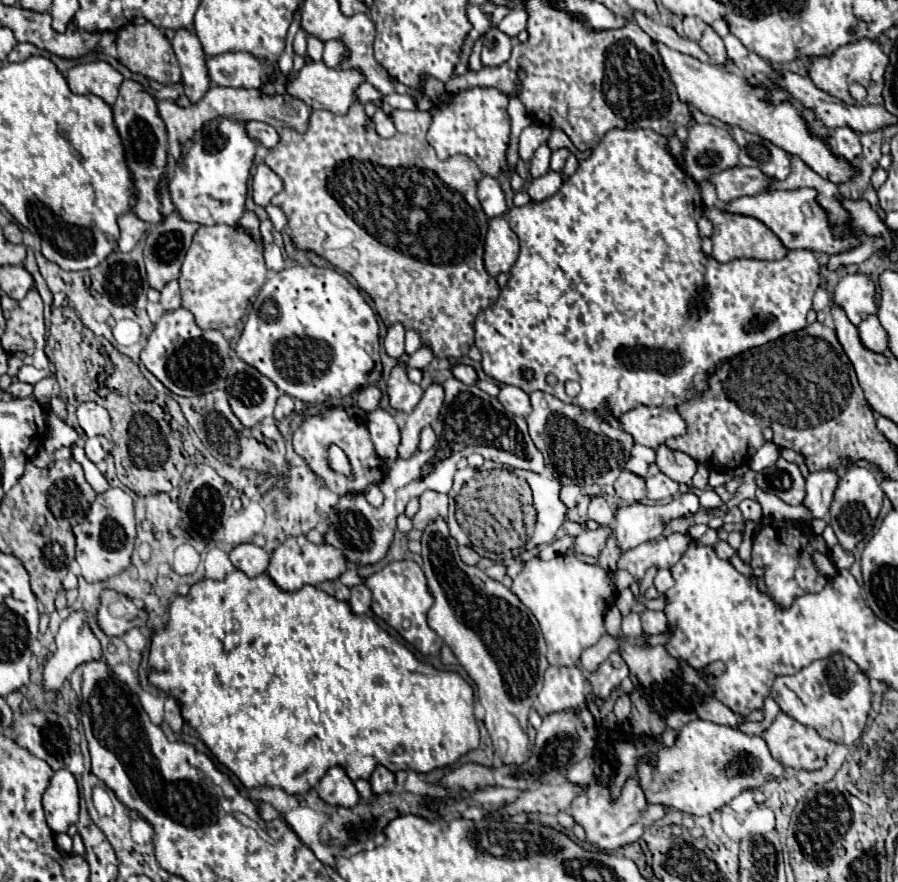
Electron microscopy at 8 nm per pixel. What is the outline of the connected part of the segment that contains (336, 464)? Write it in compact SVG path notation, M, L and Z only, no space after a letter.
M330 445L330 447L328 447L328 465L330 465L330 469L336 471L336 473L346 475L346 477L352 477L352 467L350 467L350 463L348 463L348 457L346 457L346 453L344 453L340 447L336 447L336 445Z

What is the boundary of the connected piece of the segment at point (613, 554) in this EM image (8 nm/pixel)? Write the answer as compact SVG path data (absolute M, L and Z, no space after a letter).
M610 533L608 535L608 539L606 539L606 547L602 549L602 553L598 555L598 561L600 561L600 565L606 569L606 571L610 571L610 573L614 573L612 569L616 567L616 561L618 561L618 557L620 557L620 547L618 547L618 543L616 543L616 537L614 537L614 533Z

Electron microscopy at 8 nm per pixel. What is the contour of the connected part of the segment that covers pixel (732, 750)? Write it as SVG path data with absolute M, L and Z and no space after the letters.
M702 719L686 723L680 729L676 745L658 749L654 755L656 769L642 763L638 765L638 777L642 789L646 789L646 799L694 815L712 813L746 789L760 789L766 775L780 775L784 769L770 757L760 735L746 735L740 729Z

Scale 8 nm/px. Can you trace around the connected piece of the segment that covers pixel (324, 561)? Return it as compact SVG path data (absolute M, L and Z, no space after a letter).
M296 535L296 537L288 537L272 553L268 575L274 579L274 583L282 591L298 591L304 585L318 587L322 581L338 579L344 569L346 569L346 561L344 561L342 553L338 553L338 549L334 549L332 545L314 545L304 535Z

